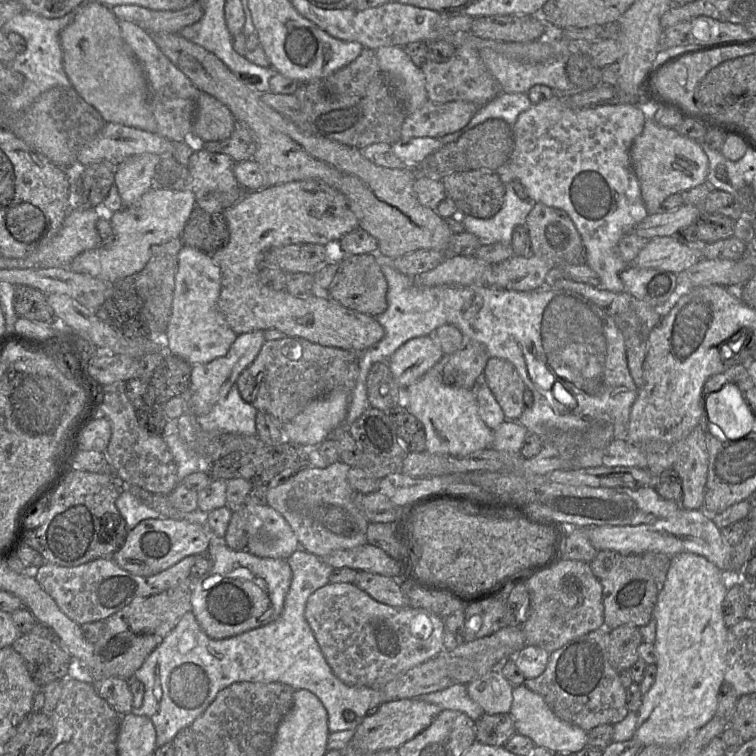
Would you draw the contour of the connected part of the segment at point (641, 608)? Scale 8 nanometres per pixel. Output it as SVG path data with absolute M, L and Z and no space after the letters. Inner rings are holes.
M600 550L590 562L592 572L602 585L606 630L612 630L621 625L643 627L653 617L658 585L644 563L642 555L623 555L613 550Z

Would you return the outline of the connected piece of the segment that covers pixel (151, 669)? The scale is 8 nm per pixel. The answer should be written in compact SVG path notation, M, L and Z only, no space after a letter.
M303 549L296 550L287 562L292 580L283 611L277 620L234 637L211 639L200 628L190 610L135 672L133 678L144 685L144 697L142 706L131 713L151 719L156 730L156 748L172 742L181 729L191 727L217 694L236 682L281 682L295 690L312 692L327 711L330 732L328 750L346 751L361 720L382 704L394 701L387 701L387 695L380 690L349 686L338 679L305 619L308 598L329 583L334 569Z

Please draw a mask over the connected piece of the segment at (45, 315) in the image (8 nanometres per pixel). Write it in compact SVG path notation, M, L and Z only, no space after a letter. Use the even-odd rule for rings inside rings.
M15 285L13 306L20 318L34 322L54 323L55 315L47 301L47 294L24 285Z

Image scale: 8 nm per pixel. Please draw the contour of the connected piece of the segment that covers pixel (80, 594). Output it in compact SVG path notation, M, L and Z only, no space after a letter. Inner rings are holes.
M191 555L152 576L138 576L121 568L112 558L99 558L85 564L64 567L45 562L33 572L41 587L54 599L61 611L79 625L105 621L132 602L160 594L180 584L188 584L190 571L202 555Z

